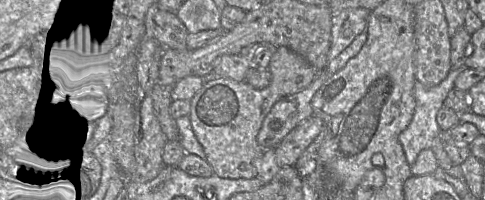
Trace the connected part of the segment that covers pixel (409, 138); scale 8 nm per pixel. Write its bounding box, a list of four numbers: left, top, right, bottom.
[399,67,466,166]

